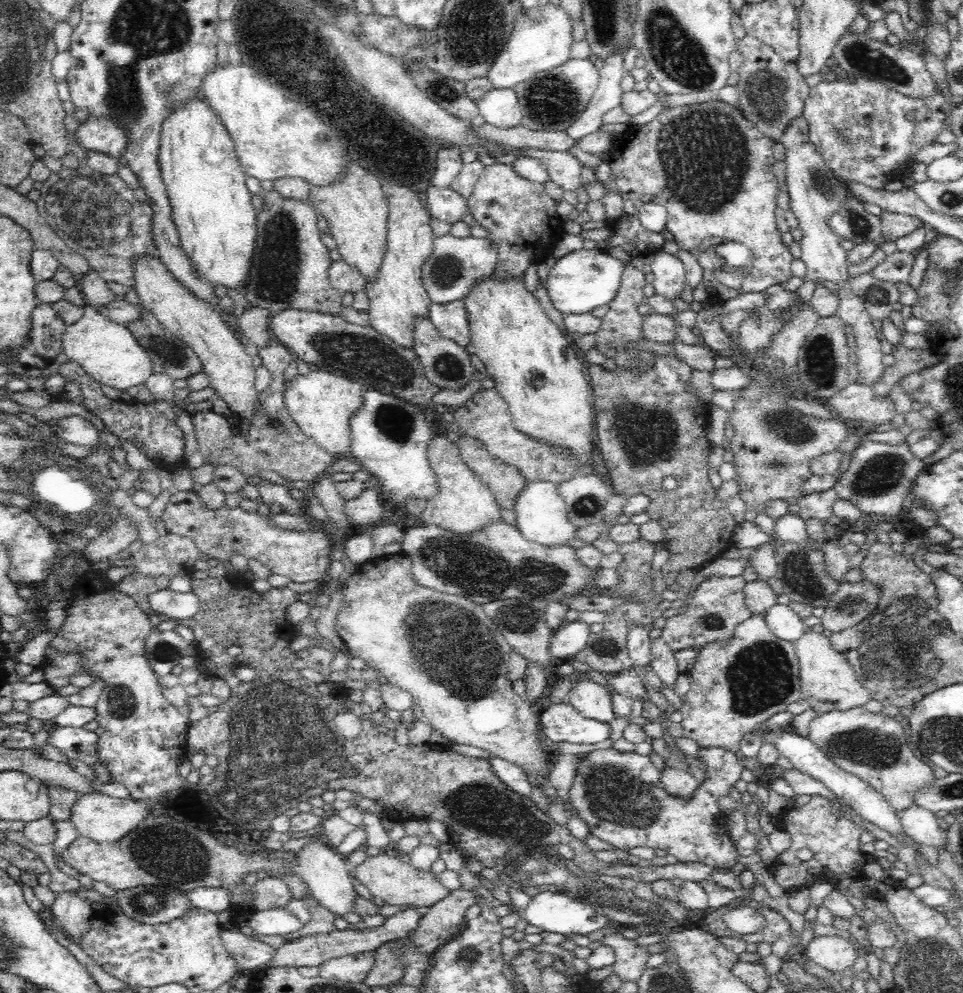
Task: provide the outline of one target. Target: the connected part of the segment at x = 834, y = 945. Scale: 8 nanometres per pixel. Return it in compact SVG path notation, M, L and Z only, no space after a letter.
M838 935L815 936L805 950L810 959L830 970L834 976L852 972L852 965L857 958L856 948L850 940Z

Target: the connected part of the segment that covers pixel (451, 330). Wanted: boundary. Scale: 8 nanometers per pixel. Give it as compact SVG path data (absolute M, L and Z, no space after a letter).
M460 299L446 304L431 303L428 311L430 311L429 319L442 336L464 347L468 346L471 342L471 332L466 301Z

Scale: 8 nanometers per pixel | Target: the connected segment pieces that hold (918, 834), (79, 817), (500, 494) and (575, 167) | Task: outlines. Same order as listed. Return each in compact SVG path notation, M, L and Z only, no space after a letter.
M916 804L895 813L904 834L936 849L947 844L946 832L940 829L937 817L935 813Z
M86 793L79 795L70 808L70 818L78 834L100 844L116 844L123 836L136 830L146 818L148 804L130 798L117 798L105 793Z
M462 435L457 442L463 461L492 491L498 506L513 510L517 493L525 486L525 478L515 465L492 456L484 443L472 436Z
M530 148L524 152L524 156L537 160L549 173L551 181L563 191L576 191L583 187L581 176L585 169L570 154Z

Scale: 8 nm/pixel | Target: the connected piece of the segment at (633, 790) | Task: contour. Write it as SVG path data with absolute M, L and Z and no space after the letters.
M700 747L698 756L706 766L706 775L693 795L684 800L668 795L659 779L661 772L652 764L649 756L640 756L636 752L618 752L613 748L580 754L578 756L580 765L576 767L568 794L570 802L576 807L577 814L586 822L590 834L612 844L615 848L622 850L636 846L660 848L666 850L667 854L676 856L678 863L702 863L713 870L730 870L739 860L738 848L734 847L726 829L727 815L718 806L718 799L729 796L730 790L740 780L743 760L740 754L715 747Z

